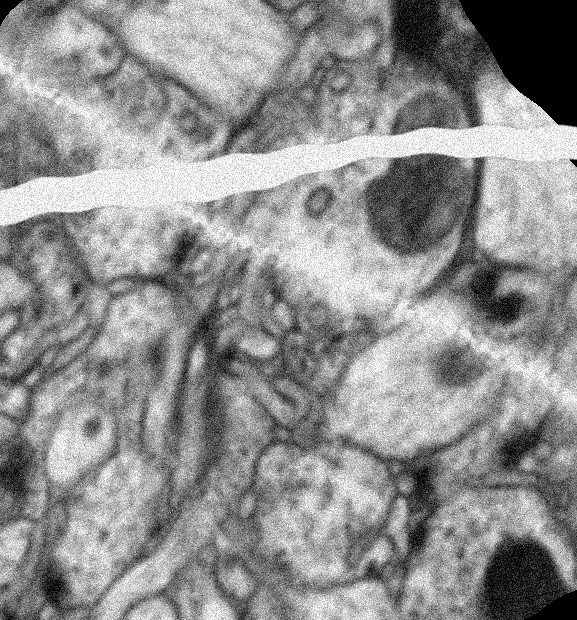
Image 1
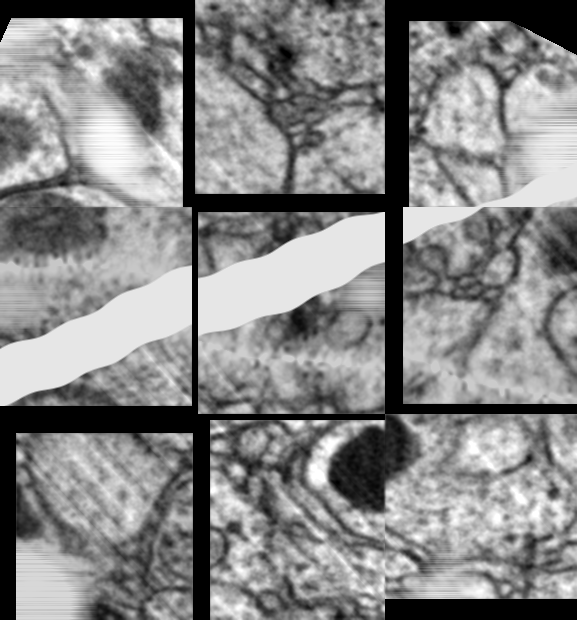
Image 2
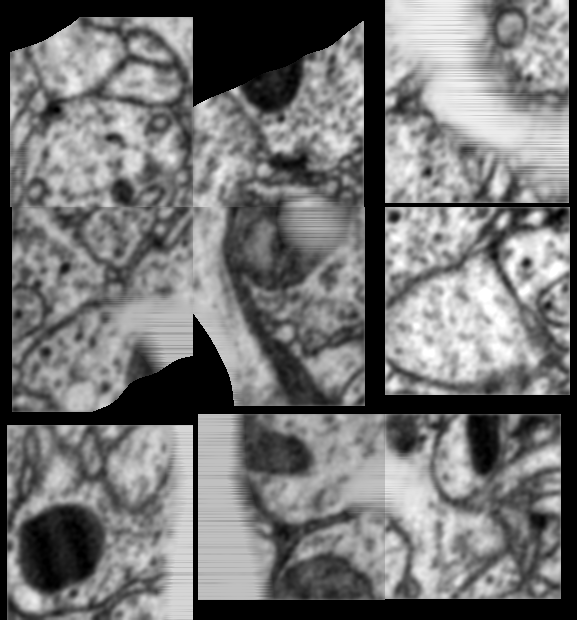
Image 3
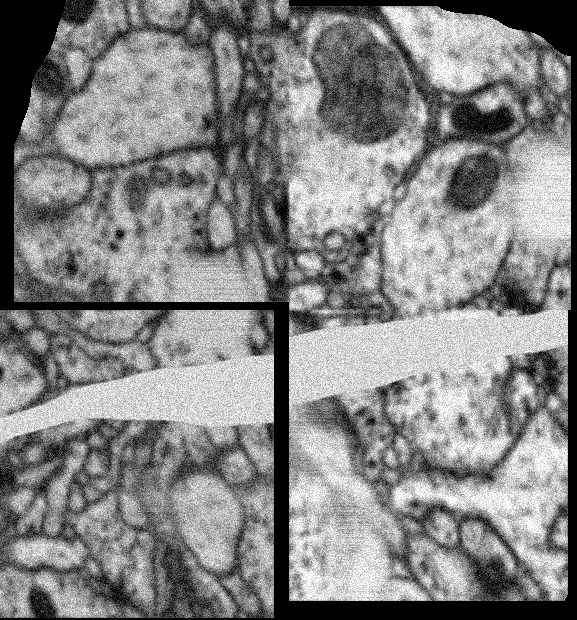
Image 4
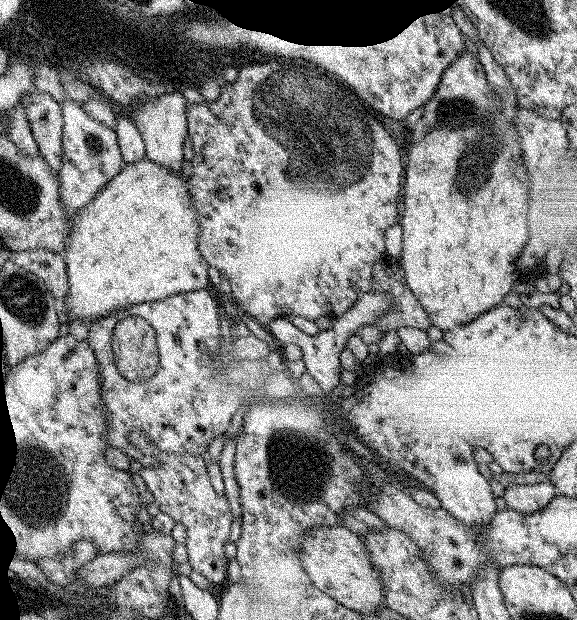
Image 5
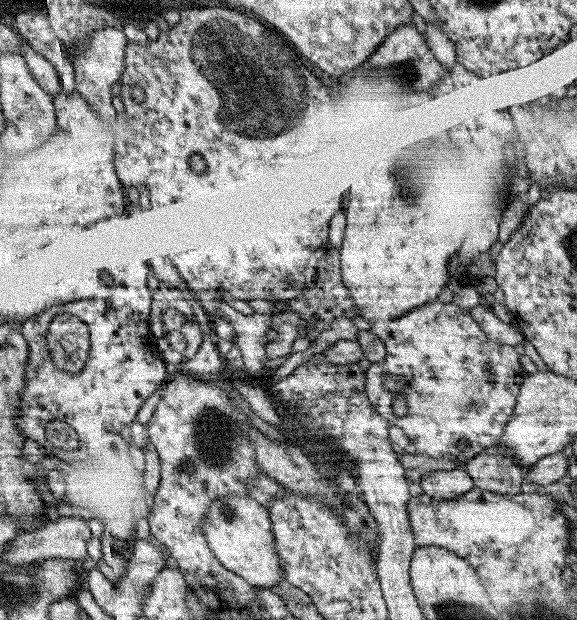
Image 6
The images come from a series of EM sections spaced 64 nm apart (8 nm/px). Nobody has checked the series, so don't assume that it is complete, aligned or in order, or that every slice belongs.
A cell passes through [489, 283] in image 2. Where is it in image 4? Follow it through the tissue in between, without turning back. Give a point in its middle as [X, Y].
[443, 529]

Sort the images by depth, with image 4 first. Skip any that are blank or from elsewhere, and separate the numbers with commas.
4, 1, 6, 5, 3, 2

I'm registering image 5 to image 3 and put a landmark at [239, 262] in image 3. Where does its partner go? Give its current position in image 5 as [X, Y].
[290, 68]

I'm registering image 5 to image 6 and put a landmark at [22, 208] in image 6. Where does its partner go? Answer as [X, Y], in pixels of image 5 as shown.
[93, 247]

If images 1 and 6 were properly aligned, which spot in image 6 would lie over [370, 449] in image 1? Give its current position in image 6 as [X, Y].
[417, 307]

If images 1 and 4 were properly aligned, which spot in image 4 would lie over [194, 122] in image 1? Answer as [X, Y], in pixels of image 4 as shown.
[185, 177]

